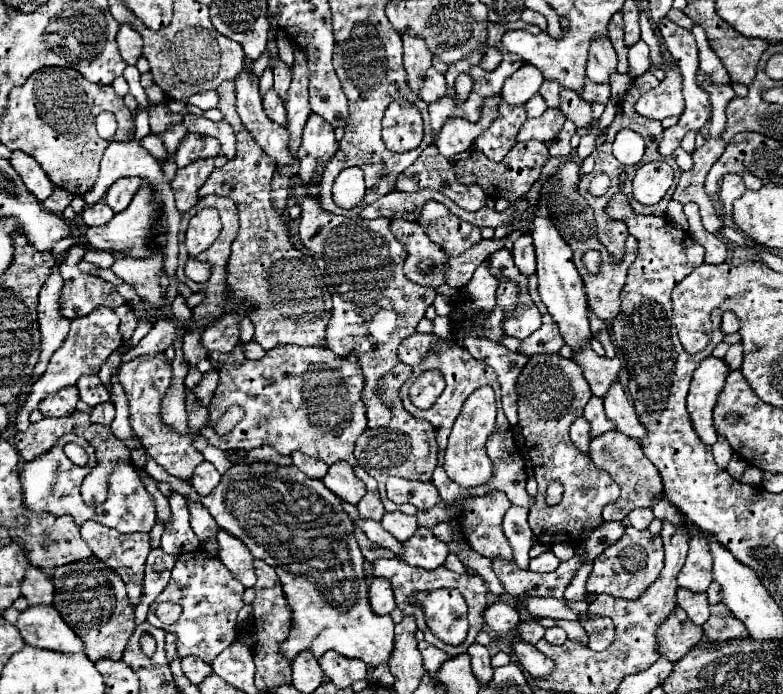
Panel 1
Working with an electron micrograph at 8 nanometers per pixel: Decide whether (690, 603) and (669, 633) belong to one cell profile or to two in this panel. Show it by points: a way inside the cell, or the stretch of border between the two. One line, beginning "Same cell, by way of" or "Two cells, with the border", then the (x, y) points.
Two cells, with the border (677, 607), (681, 608), (688, 615), (688, 618), (690, 618), (692, 622), (695, 622), (697, 625), (702, 626)

